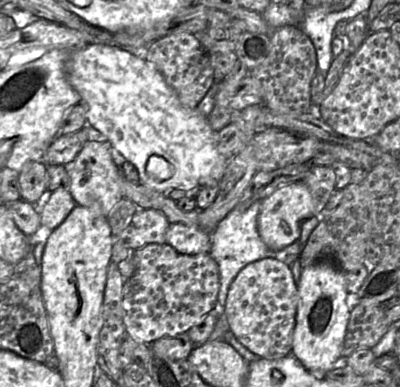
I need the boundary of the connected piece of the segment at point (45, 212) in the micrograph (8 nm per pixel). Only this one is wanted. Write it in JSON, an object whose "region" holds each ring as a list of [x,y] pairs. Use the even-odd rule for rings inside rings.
{"region":[[[57,189],[48,193],[45,200],[40,199],[35,206],[40,214],[41,226],[52,231],[75,208],[76,202],[68,189]]]}

